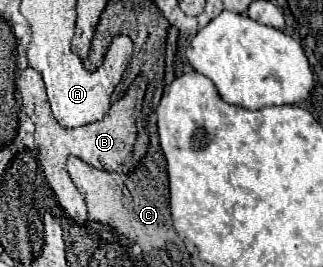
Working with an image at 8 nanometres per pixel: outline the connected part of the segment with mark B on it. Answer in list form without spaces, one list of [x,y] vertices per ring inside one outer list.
[[[33,68],[23,70],[23,74],[21,74],[19,82],[17,82],[17,88],[21,92],[25,112],[35,122],[35,142],[37,142],[37,150],[39,150],[39,162],[43,166],[45,178],[47,178],[49,186],[53,188],[59,204],[65,208],[65,212],[75,222],[85,222],[87,220],[87,206],[85,206],[85,200],[81,198],[81,192],[73,186],[69,174],[65,172],[67,156],[71,156],[71,154],[79,156],[83,162],[93,164],[99,170],[119,170],[123,166],[123,160],[133,152],[133,144],[135,144],[137,135],[136,114],[141,106],[141,104],[138,104],[143,102],[146,87],[147,85],[143,79],[137,77],[129,86],[127,94],[109,108],[109,112],[107,112],[107,116],[103,120],[69,130],[69,128],[63,128],[53,118],[47,96],[45,96],[45,86],[43,86],[41,74],[37,70],[33,70]]]

